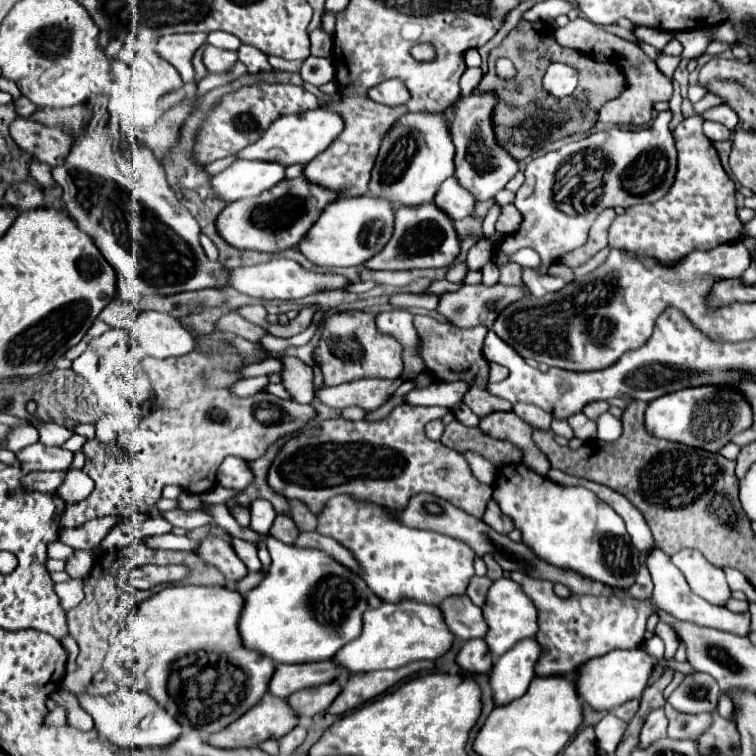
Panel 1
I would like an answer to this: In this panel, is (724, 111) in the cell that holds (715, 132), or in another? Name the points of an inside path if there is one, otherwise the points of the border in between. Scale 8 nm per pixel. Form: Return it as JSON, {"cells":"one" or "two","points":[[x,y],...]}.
{"cells":"two","points":[[703,120],[715,121],[716,123],[721,123],[722,125],[725,125],[730,130],[730,133],[732,135]]}

